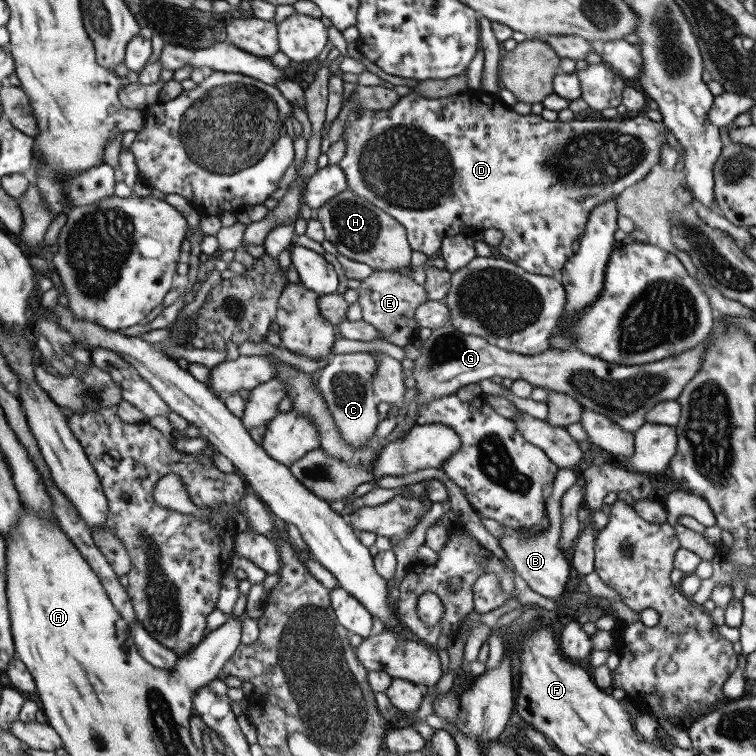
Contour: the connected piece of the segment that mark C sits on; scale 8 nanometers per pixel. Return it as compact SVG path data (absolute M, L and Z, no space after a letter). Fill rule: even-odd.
M357 352L333 355L328 358L326 365L319 369L316 387L334 426L340 432L340 437L352 448L368 445L368 440L372 438L382 417L375 409L377 399L371 390L372 378L377 367L374 356L367 352Z

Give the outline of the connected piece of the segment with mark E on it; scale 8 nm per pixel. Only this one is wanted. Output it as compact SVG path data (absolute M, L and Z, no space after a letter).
M393 270L372 271L367 278L360 281L356 292L358 294L356 301L361 307L362 319L380 332L381 339L398 348L417 341L416 335L420 326L415 322L414 310L428 298L423 285L416 284L411 279L411 273L400 274Z

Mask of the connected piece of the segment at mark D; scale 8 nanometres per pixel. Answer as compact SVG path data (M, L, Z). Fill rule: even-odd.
M468 90L467 102L461 96L443 97L437 100L427 100L419 98L412 93L397 99L397 103L389 109L379 111L364 110L361 117L347 120L343 127L343 142L345 142L345 153L338 162L346 180L346 187L360 198L379 208L383 213L389 215L391 219L401 223L406 232L406 239L411 250L418 250L428 258L438 256L438 250L442 238L465 235L471 237L478 232L483 232L486 228L497 228L501 230L504 241L497 245L497 252L502 254L506 260L515 263L529 274L539 276L558 276L567 259L573 254L573 242L579 240L582 234L590 211L599 204L613 201L618 194L621 194L628 186L643 180L646 174L659 162L659 148L661 145L671 142L663 134L664 125L662 122L653 122L645 116L635 116L628 114L624 117L614 119L603 119L593 121L583 117L575 117L569 122L553 121L549 122L540 116L531 113L527 116L520 116L508 108L493 93L485 93L482 90Z

